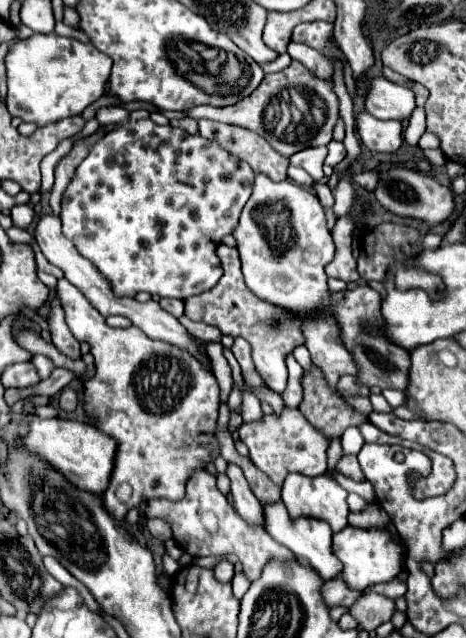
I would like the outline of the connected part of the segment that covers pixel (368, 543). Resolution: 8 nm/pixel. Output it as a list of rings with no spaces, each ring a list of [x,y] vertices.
[[[347,526],[345,530],[333,534],[333,554],[337,554],[339,562],[343,562],[341,578],[353,590],[365,590],[379,582],[393,580],[403,570],[407,546],[403,542],[393,542],[387,530],[365,530]]]

